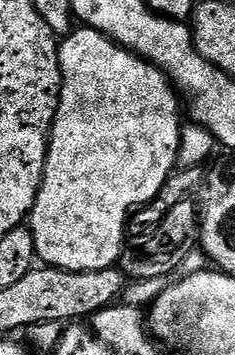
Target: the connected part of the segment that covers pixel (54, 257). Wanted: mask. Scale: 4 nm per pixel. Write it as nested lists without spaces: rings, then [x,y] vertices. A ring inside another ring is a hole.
[[[81,26],[64,37],[59,44],[59,62],[61,63],[61,97],[53,119],[53,126],[49,129],[49,153],[45,159],[39,194],[33,203],[32,212],[27,217],[27,226],[33,231],[37,259],[42,265],[72,272],[103,270],[114,267],[121,259],[123,245],[127,240],[125,223],[129,220],[129,211],[151,203],[164,190],[169,175],[177,168],[177,155],[183,127],[183,108],[179,103],[177,89],[173,87],[169,77],[161,69],[156,68],[147,60],[142,60],[134,52],[128,52],[121,45],[109,40],[102,32],[96,32],[93,28]]]

